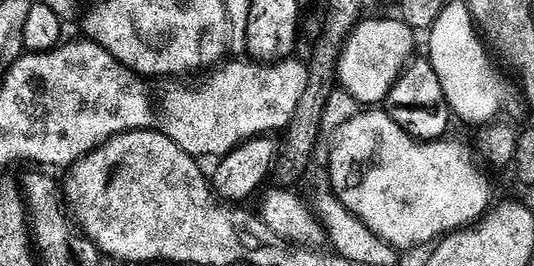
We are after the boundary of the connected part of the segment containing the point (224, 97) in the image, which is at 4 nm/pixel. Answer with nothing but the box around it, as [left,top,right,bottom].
[164,58,309,160]

